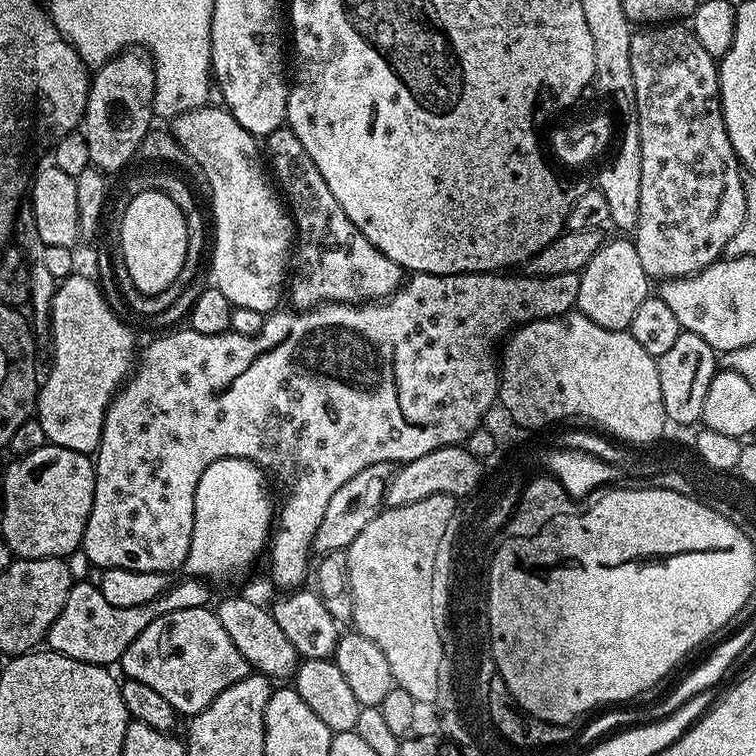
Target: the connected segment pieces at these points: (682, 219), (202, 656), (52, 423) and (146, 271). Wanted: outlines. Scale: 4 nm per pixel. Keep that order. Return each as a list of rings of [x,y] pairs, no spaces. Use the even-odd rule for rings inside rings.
[[[668,22],[668,32],[662,36],[662,54],[654,58],[652,74],[638,74],[638,86],[634,86],[636,109],[638,110],[638,130],[640,131],[640,149],[642,150],[642,195],[638,197],[638,222],[634,233],[634,243],[638,250],[638,259],[642,262],[642,270],[650,278],[671,278],[674,276],[693,276],[716,263],[724,256],[724,247],[742,226],[746,218],[746,198],[742,190],[742,165],[736,158],[734,146],[730,146],[730,138],[726,134],[726,126],[720,109],[720,73],[717,61],[706,54],[702,42],[692,33],[691,27],[680,22]]]
[[[208,606],[174,610],[150,622],[120,657],[118,668],[127,679],[146,682],[146,686],[158,690],[176,713],[185,712],[188,718],[206,710],[222,690],[250,675],[246,658],[230,642],[230,634],[226,634],[215,611]]]
[[[73,274],[61,279],[56,285],[50,317],[52,365],[48,368],[48,377],[45,380],[43,377],[39,385],[34,409],[35,419],[42,422],[47,443],[85,454],[95,453],[99,448],[108,405],[111,404],[112,397],[120,391],[138,360],[135,334],[112,313],[111,306],[104,301],[104,296],[100,293],[101,285],[89,276]]]
[[[162,192],[138,194],[130,202],[120,222],[120,249],[118,255],[133,278],[133,285],[146,295],[158,295],[166,286],[170,286],[186,262],[188,242],[188,218],[184,212]]]

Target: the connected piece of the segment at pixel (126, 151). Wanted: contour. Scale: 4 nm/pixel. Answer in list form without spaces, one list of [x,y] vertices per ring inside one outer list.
[[[135,46],[119,52],[91,73],[88,101],[82,121],[91,167],[105,174],[124,168],[140,150],[142,138],[153,127],[152,99],[156,89],[156,65],[147,51]]]

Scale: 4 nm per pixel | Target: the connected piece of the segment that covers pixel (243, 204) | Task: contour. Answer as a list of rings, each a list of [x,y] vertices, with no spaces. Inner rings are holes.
[[[212,107],[195,108],[171,117],[170,131],[174,139],[184,147],[186,154],[193,156],[198,166],[202,166],[206,184],[212,187],[212,220],[216,223],[216,245],[213,248],[211,245],[210,260],[212,256],[212,276],[216,279],[213,280],[214,286],[222,290],[222,294],[226,294],[233,309],[245,308],[248,312],[271,314],[281,307],[280,291],[283,288],[285,291],[286,288],[290,249],[294,244],[294,225],[277,185],[270,179],[261,145],[260,148],[256,145],[259,144],[257,137],[238,126],[227,107]]]

